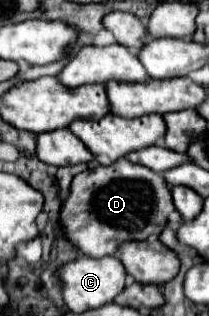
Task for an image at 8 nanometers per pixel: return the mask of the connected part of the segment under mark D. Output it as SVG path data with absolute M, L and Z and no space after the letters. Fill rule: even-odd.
M121 157L109 167L83 171L73 179L71 195L63 203L61 223L67 237L87 257L115 255L125 241L145 241L159 237L167 225L169 213L175 211L171 187L167 181L141 165Z

